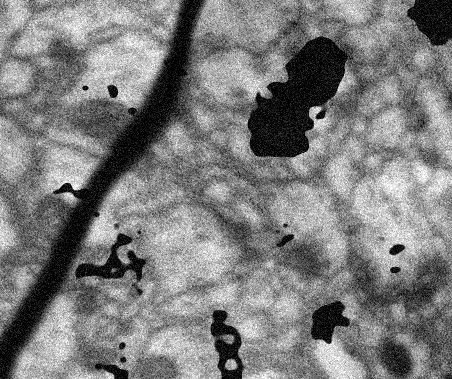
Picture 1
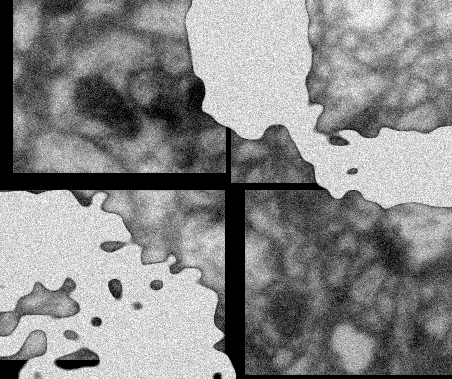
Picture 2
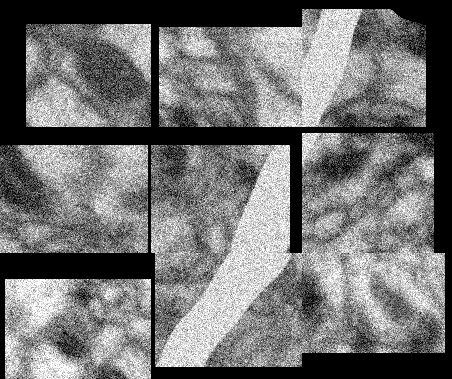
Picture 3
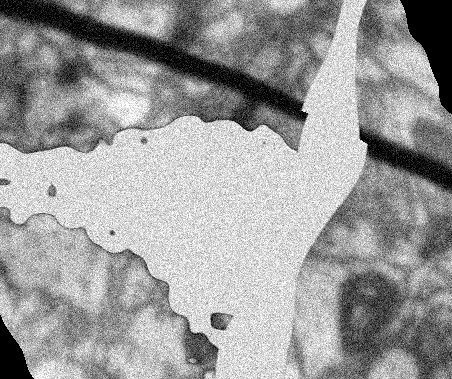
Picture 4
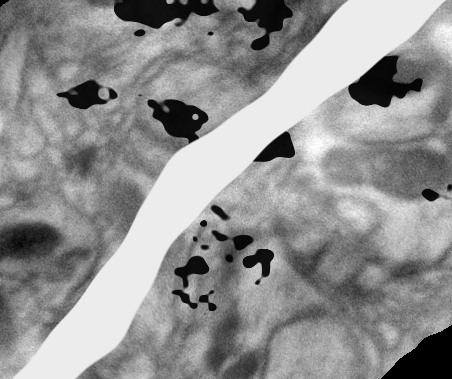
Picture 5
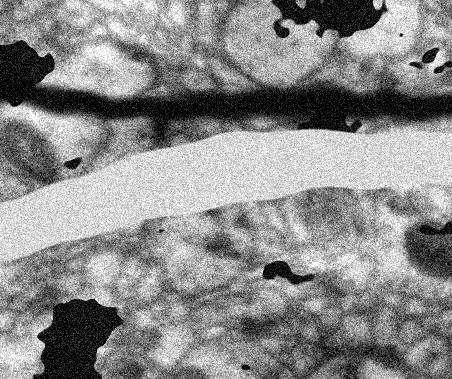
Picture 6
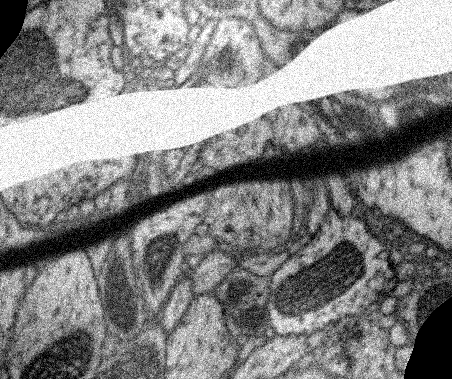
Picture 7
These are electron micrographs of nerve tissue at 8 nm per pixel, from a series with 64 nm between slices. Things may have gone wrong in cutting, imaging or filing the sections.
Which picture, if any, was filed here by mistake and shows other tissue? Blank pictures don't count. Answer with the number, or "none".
7

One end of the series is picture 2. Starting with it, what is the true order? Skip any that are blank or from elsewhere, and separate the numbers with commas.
2, 4, 1, 3, 5, 6

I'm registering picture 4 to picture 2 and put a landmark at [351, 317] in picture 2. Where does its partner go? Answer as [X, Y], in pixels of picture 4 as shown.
[260, 26]

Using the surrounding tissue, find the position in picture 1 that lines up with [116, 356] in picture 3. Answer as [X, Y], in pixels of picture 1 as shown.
[152, 344]

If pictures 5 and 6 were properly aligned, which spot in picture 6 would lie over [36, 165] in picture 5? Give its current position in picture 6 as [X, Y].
[369, 309]

